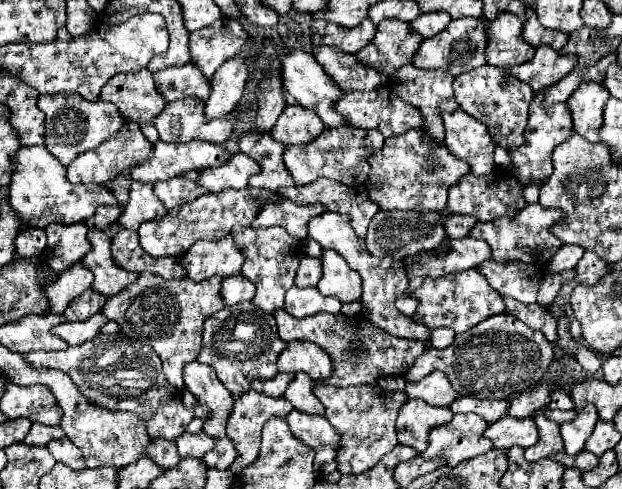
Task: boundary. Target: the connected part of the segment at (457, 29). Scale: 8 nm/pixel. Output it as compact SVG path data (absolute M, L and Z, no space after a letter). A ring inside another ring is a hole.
M482 17L452 19L448 29L444 29L444 33L438 33L436 37L422 41L412 63L420 69L444 69L452 75L460 75L486 65L486 43L488 43L488 21L482 21ZM458 43L460 43L460 51L458 51Z

